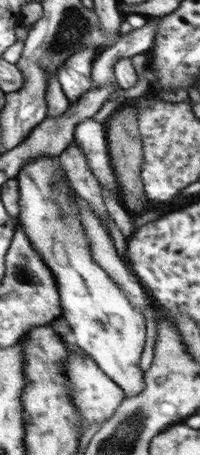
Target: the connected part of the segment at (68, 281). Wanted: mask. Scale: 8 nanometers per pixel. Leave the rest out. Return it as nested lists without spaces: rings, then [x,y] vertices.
[[[58,155],[33,158],[16,179],[21,191],[20,227],[57,280],[61,319],[72,330],[70,339],[125,391],[125,398],[140,394],[144,390],[144,372],[140,370],[140,356],[146,344],[144,318],[136,312],[138,308],[130,303],[116,279],[91,257],[89,235],[77,208],[76,192]]]

